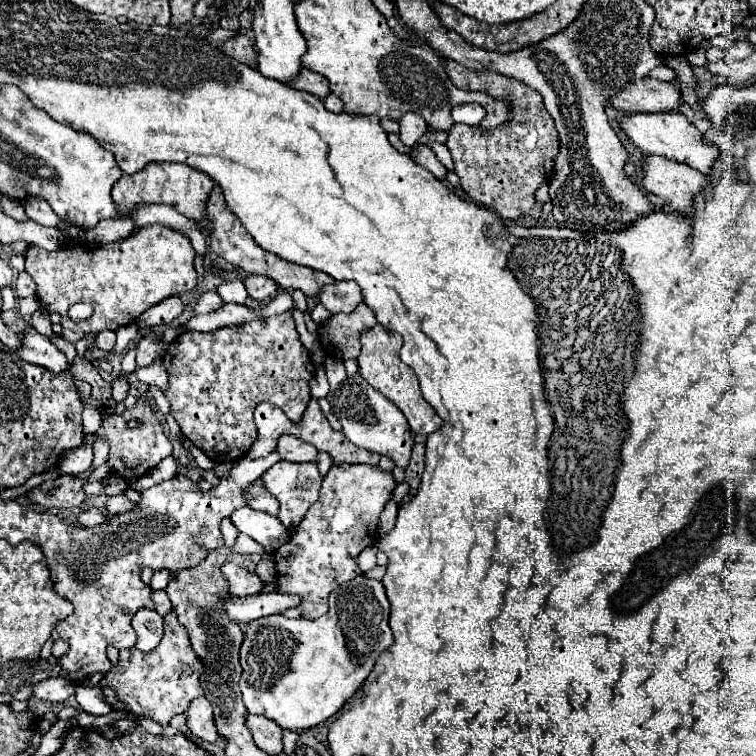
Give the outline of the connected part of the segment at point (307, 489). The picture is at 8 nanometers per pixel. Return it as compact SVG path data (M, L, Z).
M277 462L275 466L271 466L265 474L263 474L263 484L265 488L277 496L277 500L281 502L281 510L279 510L279 520L287 530L297 528L297 524L305 518L305 512L309 510L309 506L313 502L319 500L319 490L321 490L321 482L323 476L317 470L315 462L307 462L307 464L293 464L293 462Z

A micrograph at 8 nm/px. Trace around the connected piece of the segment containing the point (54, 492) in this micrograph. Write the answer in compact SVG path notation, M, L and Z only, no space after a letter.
M59 476L55 480L43 482L43 484L29 490L27 496L41 508L79 508L85 502L83 492L85 478L79 476Z

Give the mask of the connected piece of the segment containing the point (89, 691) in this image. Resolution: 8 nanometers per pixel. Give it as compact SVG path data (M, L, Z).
M77 686L75 700L77 700L77 704L81 704L81 710L87 714L103 716L103 714L109 714L113 710L107 704L103 690L99 686Z

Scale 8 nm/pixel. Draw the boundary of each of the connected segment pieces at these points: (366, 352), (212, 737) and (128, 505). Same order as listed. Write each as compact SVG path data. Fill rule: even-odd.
M377 324L375 328L367 330L361 334L361 354L357 358L359 368L361 368L361 376L375 388L379 390L385 398L389 398L391 402L395 402L395 406L403 412L403 416L407 418L413 434L423 434L429 436L431 432L441 428L441 418L437 416L437 412L425 402L425 398L421 396L419 390L419 380L415 376L415 372L403 364L399 360L399 350L401 350L403 338L397 332L391 332L387 328L383 328L381 324Z
M205 696L195 698L189 704L189 710L185 712L187 716L187 728L193 736L207 740L207 742L217 742L219 734L217 728L213 724L213 708L211 704L205 700Z
M119 494L119 496L109 496L105 508L107 508L107 512L113 516L113 514L121 514L121 512L133 510L135 504L133 504L131 500L127 500L123 494Z

